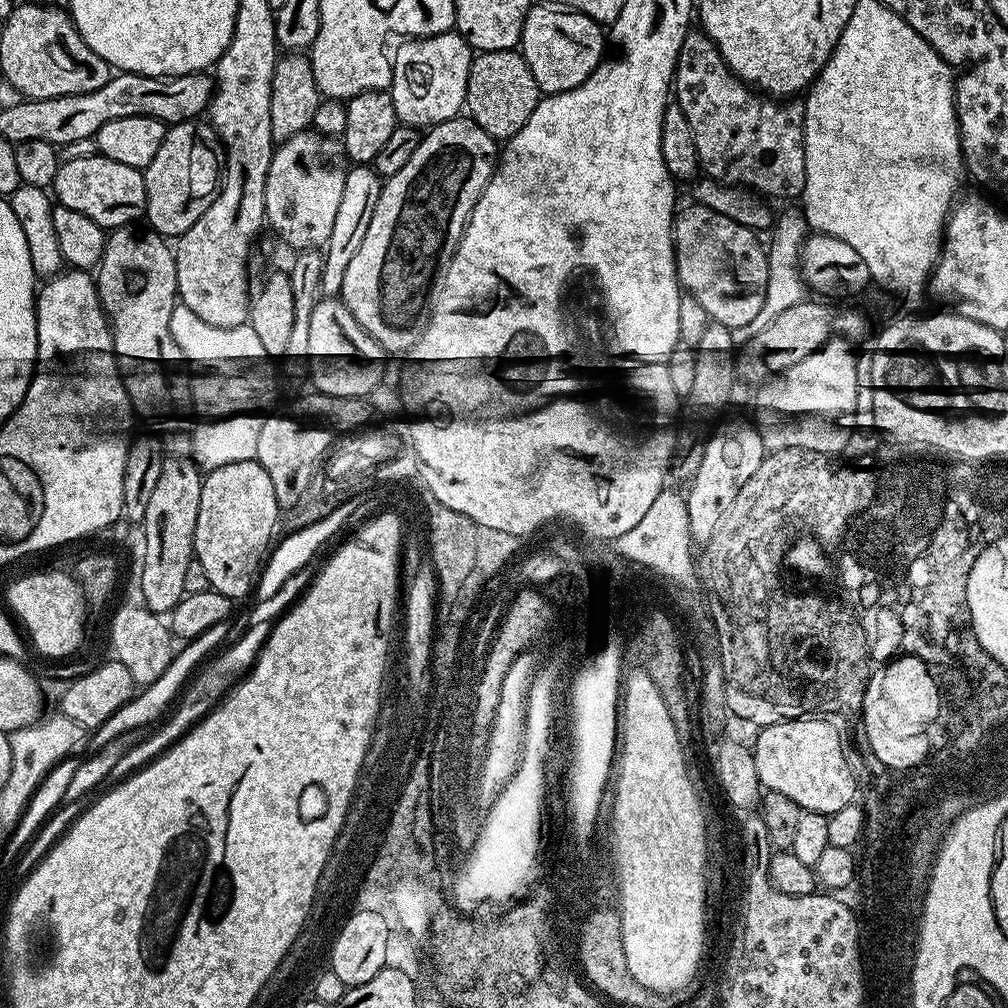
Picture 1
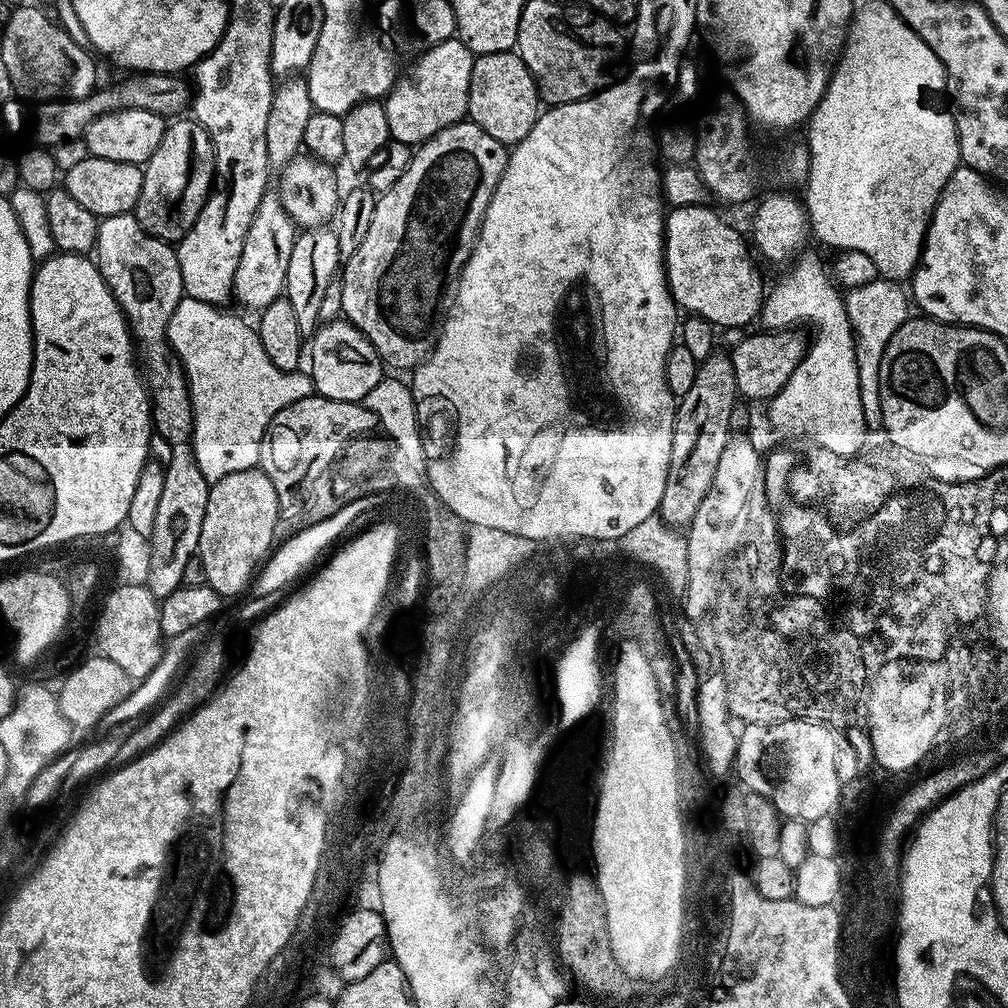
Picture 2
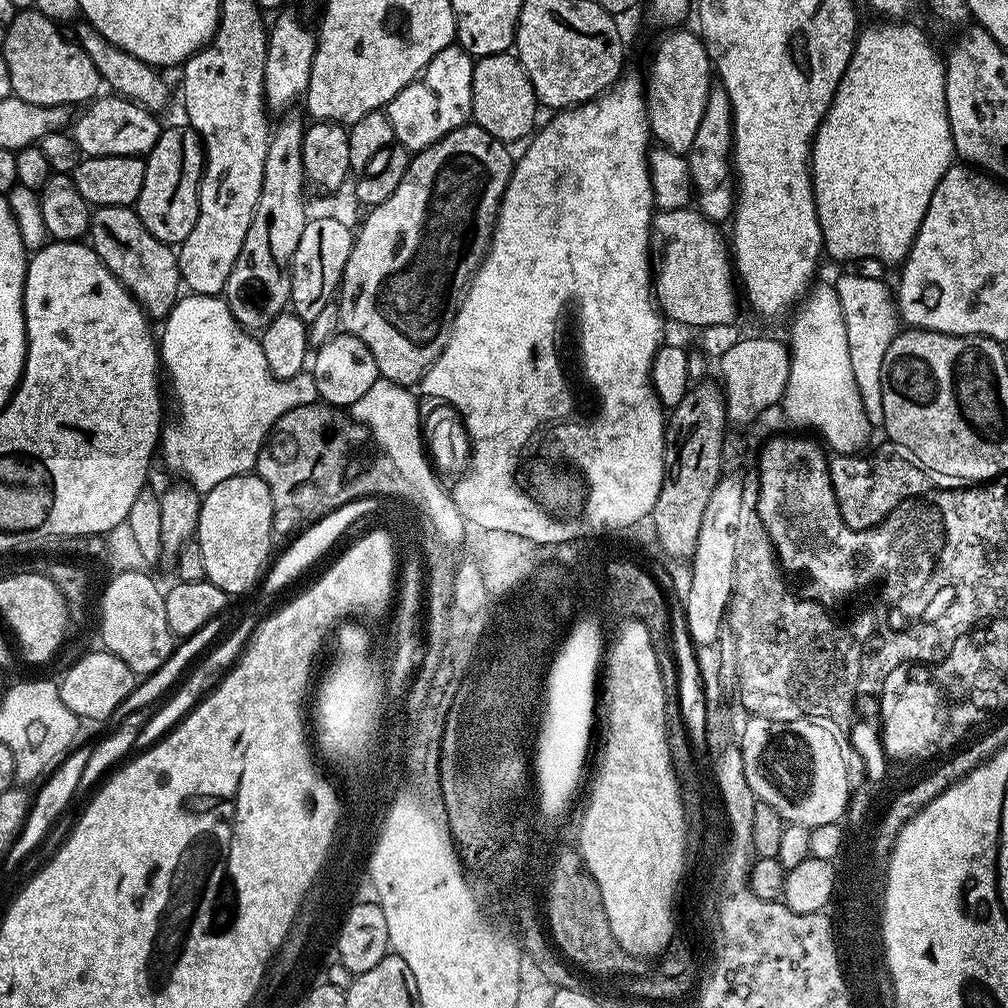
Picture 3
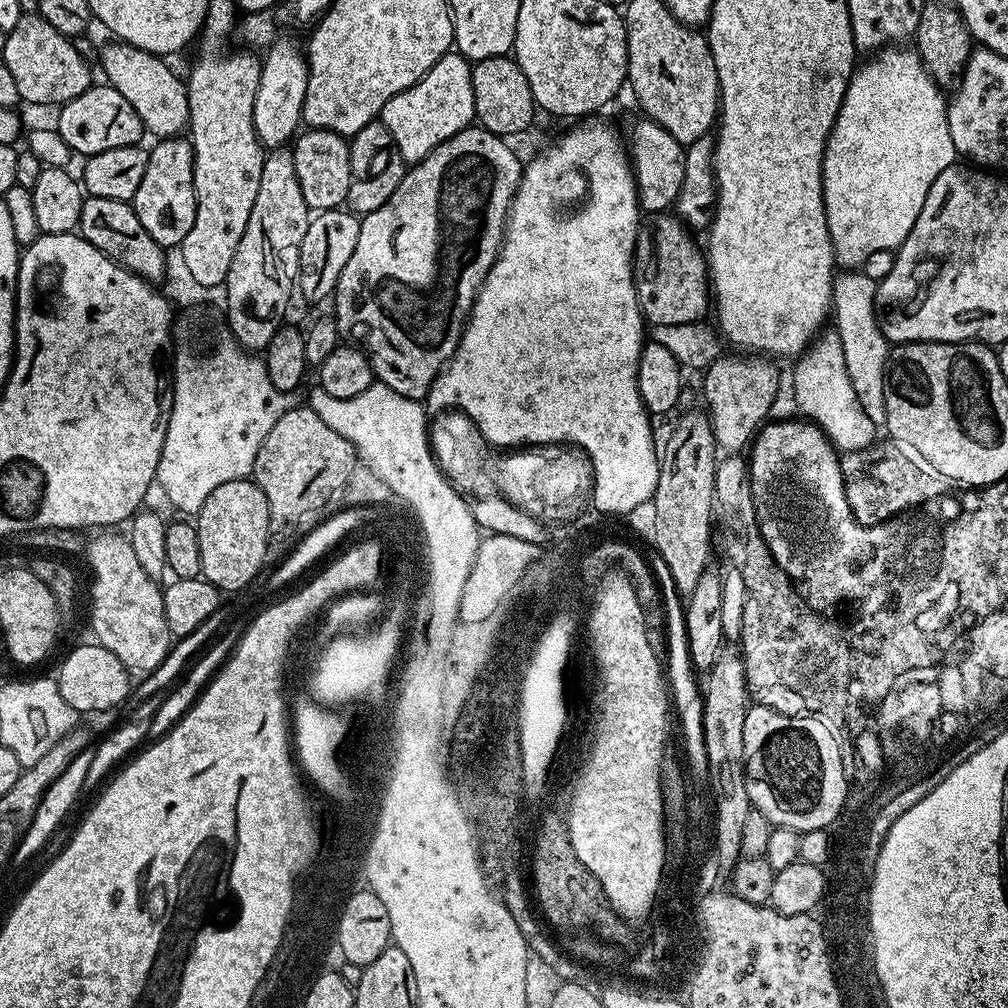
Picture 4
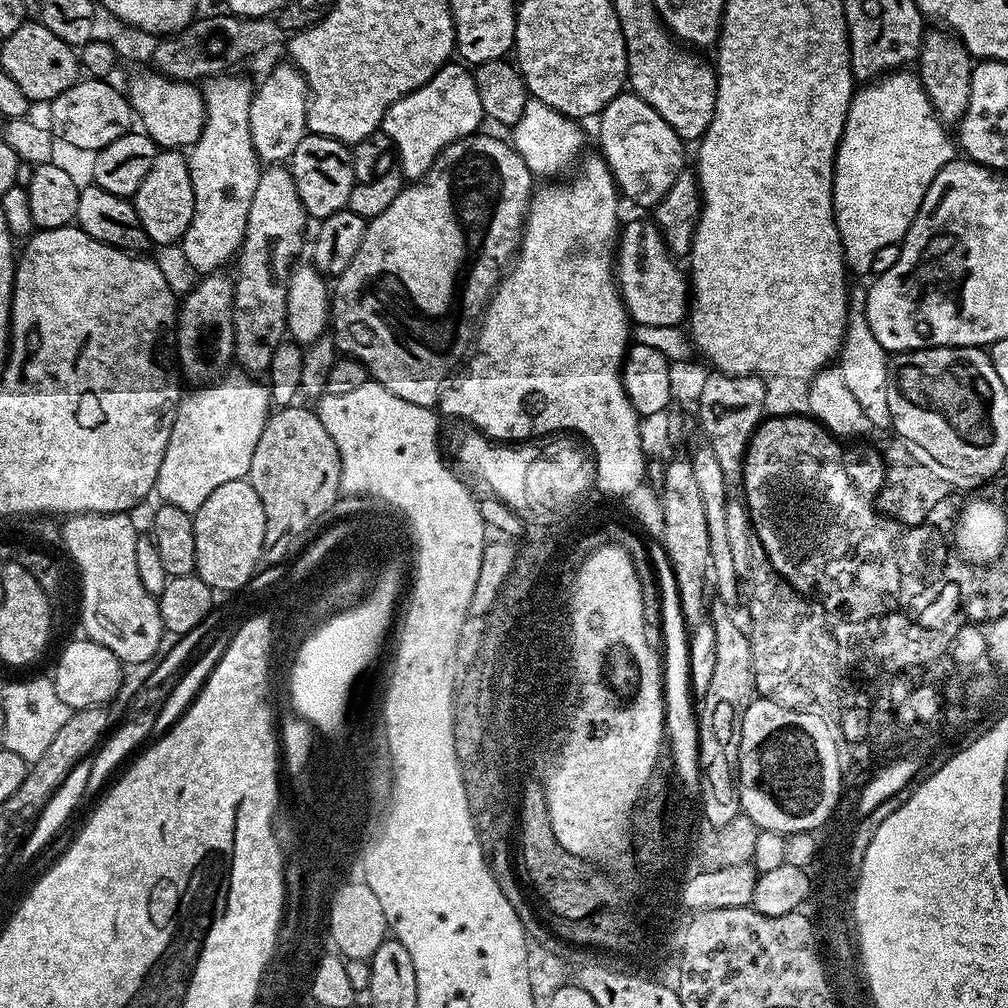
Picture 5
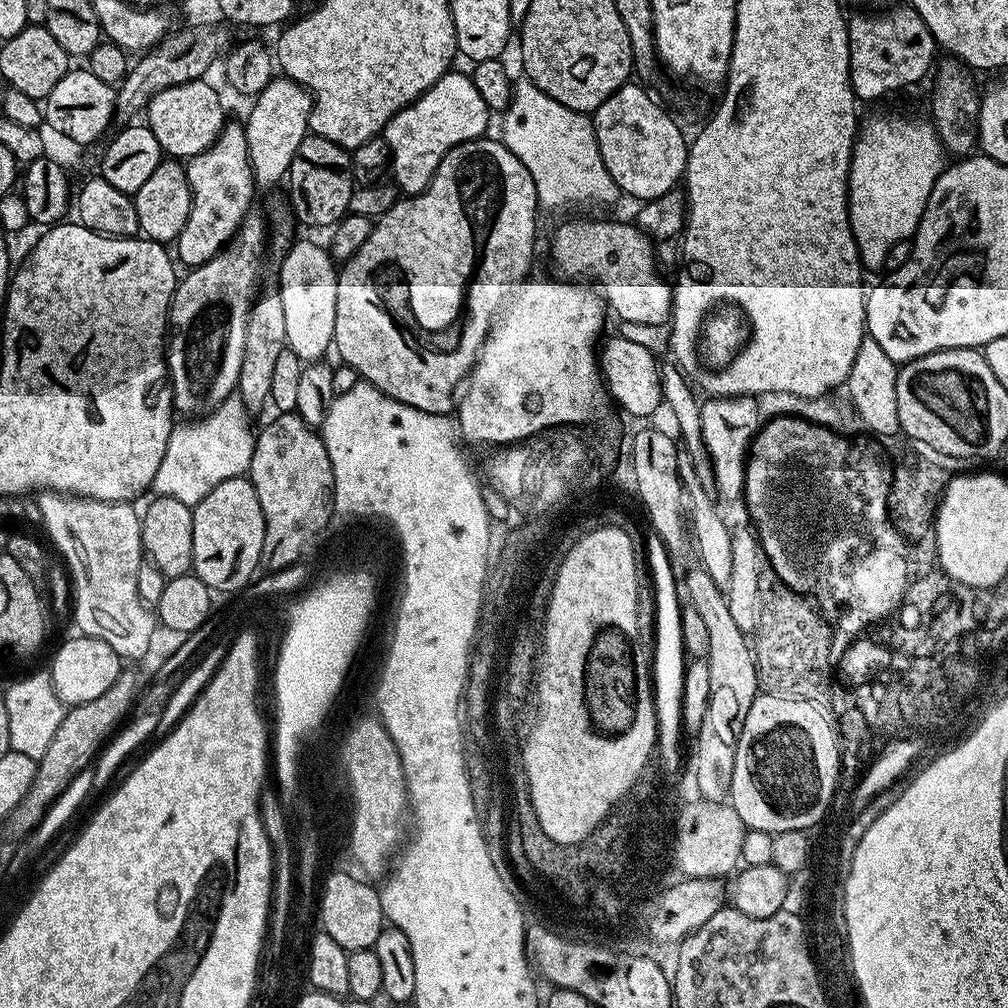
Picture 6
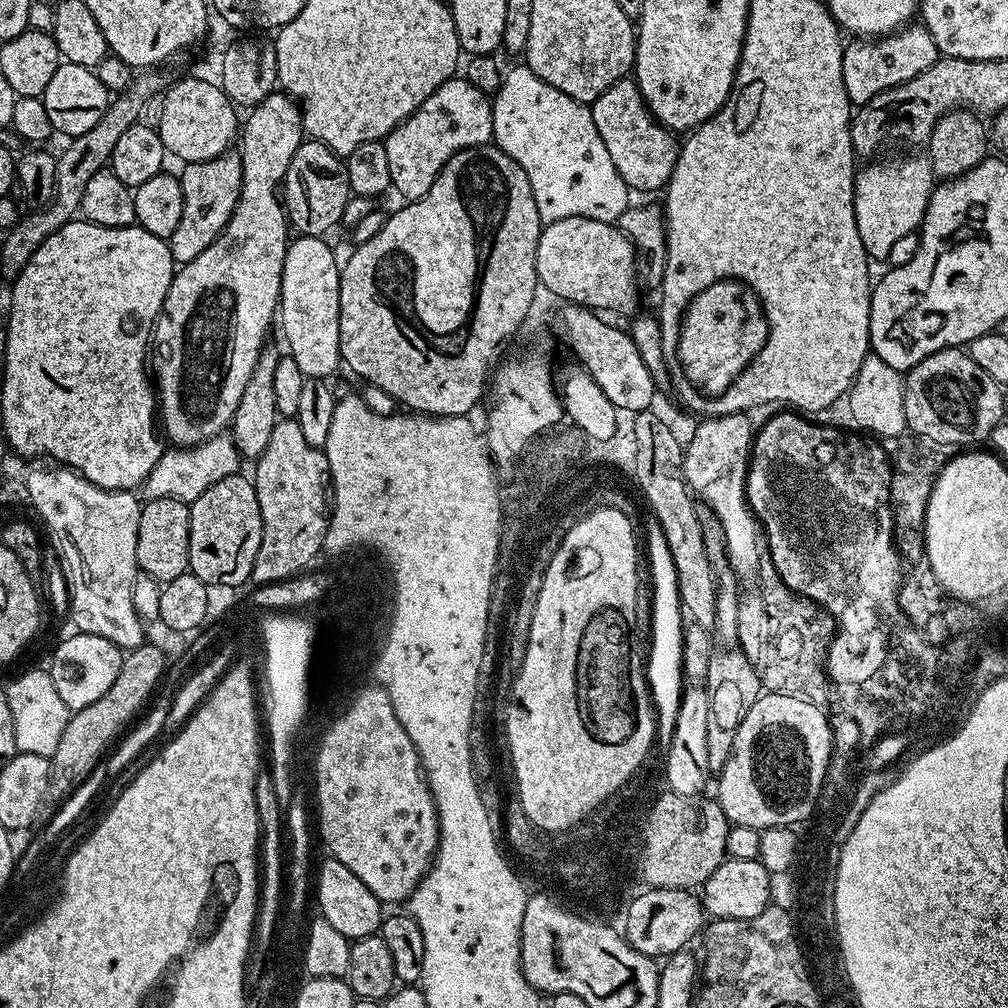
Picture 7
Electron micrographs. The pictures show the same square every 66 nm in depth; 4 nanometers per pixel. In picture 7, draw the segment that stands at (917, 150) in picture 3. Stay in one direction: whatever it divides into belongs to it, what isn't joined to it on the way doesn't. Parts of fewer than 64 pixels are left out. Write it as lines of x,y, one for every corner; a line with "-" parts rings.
908,154
905,160
900,158
888,158
883,162
872,162
861,167
856,178
856,193
854,194
854,214
858,222
858,235
862,237
862,246
866,254
873,260
887,261
890,254
890,246
898,242
906,234
917,231
920,223
924,221
926,206
932,197
932,189
937,183
938,177
932,172
931,162
927,155

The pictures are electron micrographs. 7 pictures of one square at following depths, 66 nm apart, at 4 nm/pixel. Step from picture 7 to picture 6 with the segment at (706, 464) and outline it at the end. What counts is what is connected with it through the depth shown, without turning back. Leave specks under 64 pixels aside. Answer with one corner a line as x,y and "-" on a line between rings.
718,396
708,398
700,404
702,438
712,460
716,487
721,493
739,493
744,486
744,469
752,437
761,427
756,400
751,396

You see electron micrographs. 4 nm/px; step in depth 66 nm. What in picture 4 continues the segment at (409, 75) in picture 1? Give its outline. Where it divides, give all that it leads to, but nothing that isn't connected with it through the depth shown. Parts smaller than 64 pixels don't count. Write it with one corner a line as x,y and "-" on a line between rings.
449,50
414,86
400,92
380,111
378,117
390,130
395,151
414,165
426,158
439,144
469,127
476,120
472,64
455,50

